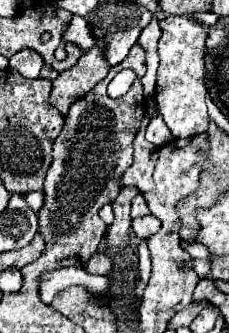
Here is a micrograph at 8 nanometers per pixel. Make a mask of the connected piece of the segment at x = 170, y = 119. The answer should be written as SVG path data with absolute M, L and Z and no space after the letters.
M168 16L160 22L162 38L158 42L160 66L156 78L154 102L162 114L166 126L174 138L190 138L208 130L208 112L206 112L206 84L204 84L204 44L206 44L206 26L190 20L188 16Z

